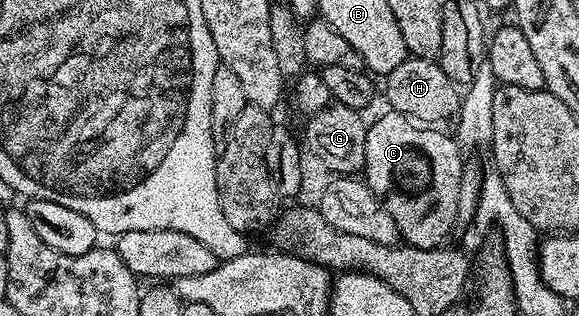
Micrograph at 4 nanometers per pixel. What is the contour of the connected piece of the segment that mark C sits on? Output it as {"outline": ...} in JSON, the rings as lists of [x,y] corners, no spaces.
{"outline":[[[385,113],[366,127],[364,182],[395,220],[405,245],[441,246],[458,222],[460,180],[464,169],[462,150],[449,134],[427,130],[402,114]]]}

